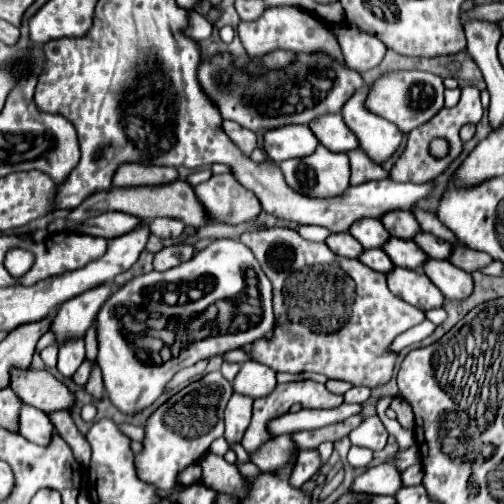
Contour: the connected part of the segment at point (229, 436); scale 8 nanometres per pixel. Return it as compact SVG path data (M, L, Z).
M232 394L228 406L226 406L226 440L230 444L240 442L248 424L250 424L250 414L252 414L252 402L254 398L248 398L244 394Z

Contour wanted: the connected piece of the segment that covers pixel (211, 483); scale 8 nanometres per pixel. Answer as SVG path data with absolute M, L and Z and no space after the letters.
M212 452L204 454L200 458L202 466L202 484L216 492L226 492L226 494L238 494L238 498L246 492L244 476L238 472L234 464L228 464L222 456L216 456Z

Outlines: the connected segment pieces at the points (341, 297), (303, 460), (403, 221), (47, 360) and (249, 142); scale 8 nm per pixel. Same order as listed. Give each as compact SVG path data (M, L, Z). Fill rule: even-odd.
M264 228L254 232L244 232L240 242L252 250L260 262L264 274L274 286L274 314L276 328L274 338L258 340L244 350L252 354L256 362L270 366L274 372L318 372L328 378L346 380L354 386L382 386L392 378L396 354L388 352L390 342L406 332L408 328L424 320L424 312L416 306L406 304L402 298L396 298L388 286L382 272L374 272L362 262L354 262L342 256L336 256L324 242L308 242L292 228Z
M300 450L298 454L298 462L294 466L294 472L292 472L292 486L300 488L304 482L308 482L318 470L322 468L322 460L320 460L320 454L318 450Z
M392 210L388 214L384 214L384 218L380 218L384 228L396 236L396 238L404 238L404 240L412 240L416 232L420 232L420 226L414 218L412 212L408 210Z
M54 344L54 346L44 348L44 350L40 352L40 356L42 356L44 364L46 364L50 370L52 370L52 368L56 368L56 360L58 360L58 346Z
M226 120L226 122L224 122L224 130L226 130L226 134L236 142L236 146L238 146L246 156L250 156L252 150L258 146L256 134L254 134L252 130L248 130L248 128L236 124L236 122Z

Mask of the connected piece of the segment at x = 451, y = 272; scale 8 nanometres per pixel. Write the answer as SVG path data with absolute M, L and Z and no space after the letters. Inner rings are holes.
M428 258L428 262L424 262L422 270L448 300L462 300L472 294L472 276L468 272L456 268L448 260Z

